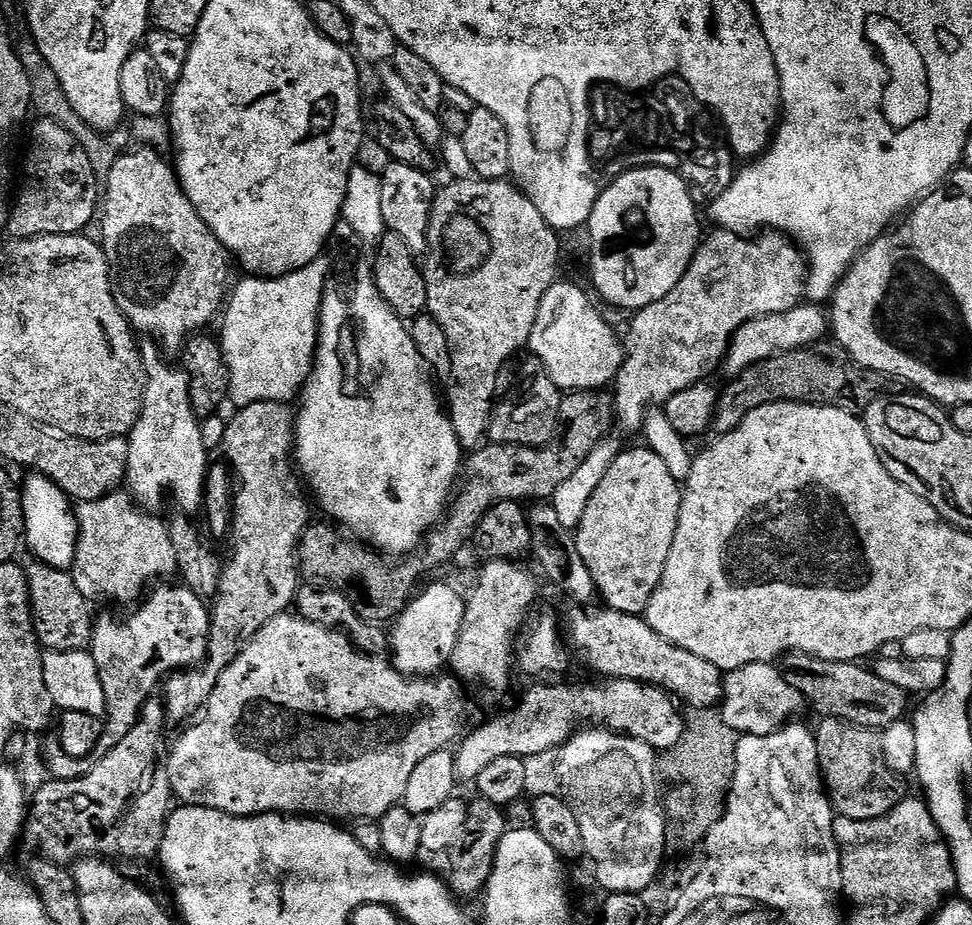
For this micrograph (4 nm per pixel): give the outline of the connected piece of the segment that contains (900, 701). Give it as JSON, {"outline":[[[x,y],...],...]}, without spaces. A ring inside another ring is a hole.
{"outline":[[[797,655],[796,660],[789,668],[786,668],[788,684],[800,695],[806,696],[810,703],[817,704],[824,712],[829,712],[832,716],[844,720],[845,725],[858,728],[871,728],[873,730],[887,730],[893,724],[901,723],[908,712],[908,693],[899,689],[898,686],[891,685],[885,679],[880,678],[877,672],[871,667],[860,662],[834,662],[833,660],[823,660],[817,656]]]}

